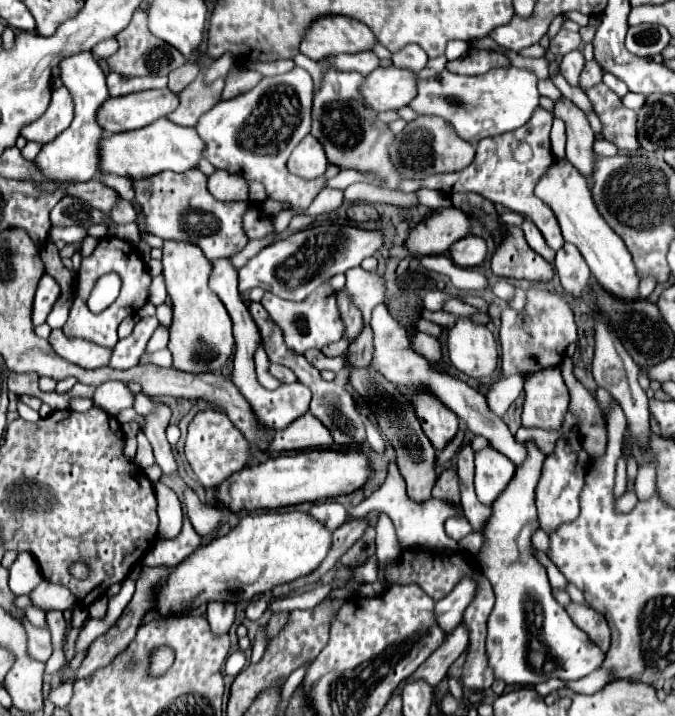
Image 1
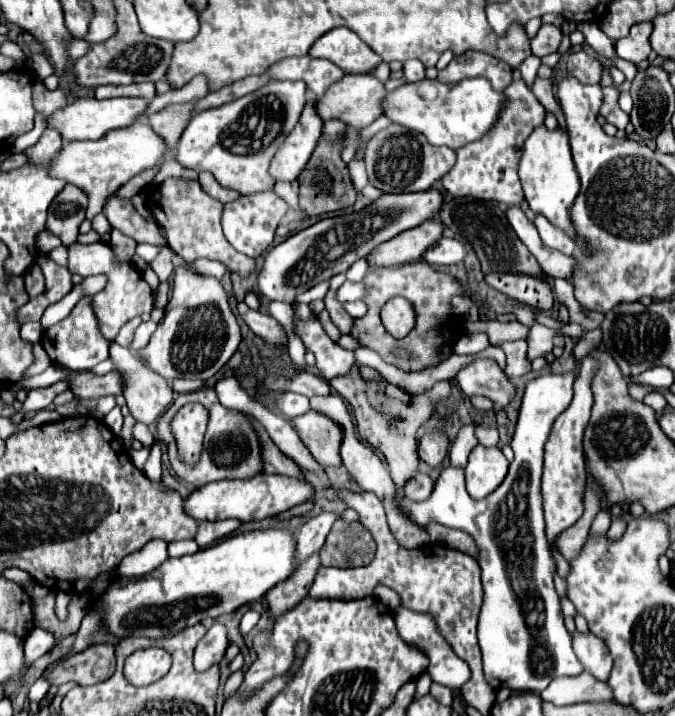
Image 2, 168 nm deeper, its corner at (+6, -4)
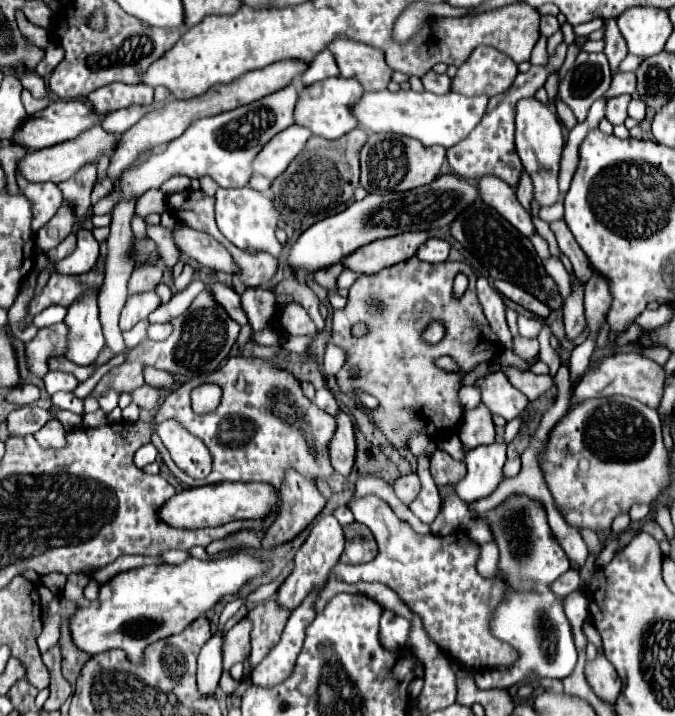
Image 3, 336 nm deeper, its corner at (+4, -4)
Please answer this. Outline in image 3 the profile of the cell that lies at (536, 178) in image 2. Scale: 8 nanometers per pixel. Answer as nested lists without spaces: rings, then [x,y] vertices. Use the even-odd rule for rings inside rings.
[[[536,97],[520,99],[516,105],[516,149],[524,169],[530,173],[534,181],[534,197],[542,207],[562,199],[558,193],[558,169],[560,169],[562,147],[564,147],[562,125],[554,115],[554,111]]]

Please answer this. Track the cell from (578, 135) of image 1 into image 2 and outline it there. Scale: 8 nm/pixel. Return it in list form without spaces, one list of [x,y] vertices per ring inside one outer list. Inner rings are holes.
[[[536,77],[534,87],[532,87],[532,93],[534,93],[536,99],[546,107],[546,111],[552,113],[552,115],[558,119],[560,129],[568,133],[568,129],[566,129],[566,117],[564,117],[562,107],[558,105],[558,101],[556,101],[556,97],[554,97],[554,91],[552,91],[552,81],[550,81],[550,79],[538,79],[538,77]]]

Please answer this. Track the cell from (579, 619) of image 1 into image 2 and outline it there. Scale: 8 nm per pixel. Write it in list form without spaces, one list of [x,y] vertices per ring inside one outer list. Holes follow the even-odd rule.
[[[574,631],[572,645],[576,657],[584,665],[584,671],[594,675],[598,681],[606,681],[608,669],[612,669],[612,657],[604,641],[600,641],[600,637],[596,637],[594,633]]]

